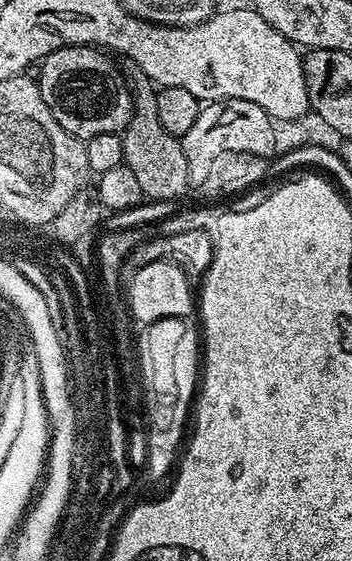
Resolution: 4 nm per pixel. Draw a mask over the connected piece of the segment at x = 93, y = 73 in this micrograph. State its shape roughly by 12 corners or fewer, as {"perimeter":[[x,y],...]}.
{"perimeter":[[95,46],[40,63],[47,108],[71,136],[121,134],[133,97]]}

